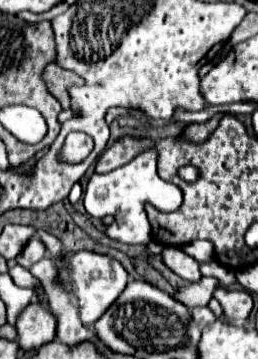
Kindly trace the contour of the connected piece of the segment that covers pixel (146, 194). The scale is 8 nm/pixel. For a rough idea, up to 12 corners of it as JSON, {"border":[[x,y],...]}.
{"border":[[155,151],[93,175],[83,197],[93,218],[117,215],[105,235],[151,241],[143,205],[164,213],[181,191],[157,175]]}

